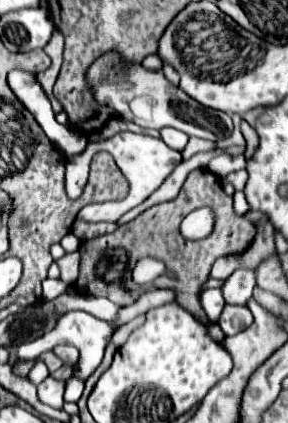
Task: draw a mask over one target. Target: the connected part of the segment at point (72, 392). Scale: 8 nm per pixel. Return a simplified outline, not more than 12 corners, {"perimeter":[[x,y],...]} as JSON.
{"perimeter":[[78,378],[66,381],[65,402],[78,402],[84,382]]}

